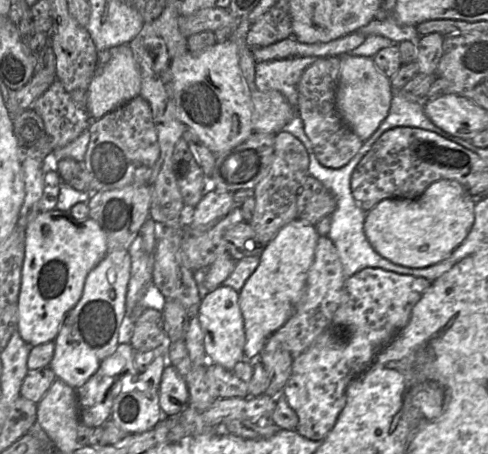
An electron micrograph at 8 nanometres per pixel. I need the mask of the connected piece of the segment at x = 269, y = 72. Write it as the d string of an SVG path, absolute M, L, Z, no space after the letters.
M293 57L259 62L256 64L254 80L258 90L277 90L285 96L293 108L293 118L283 130L286 131L295 126L293 135L304 142L311 153L314 153L312 143L304 131L300 115L296 116L296 113L299 113L298 83L304 70L318 58Z

